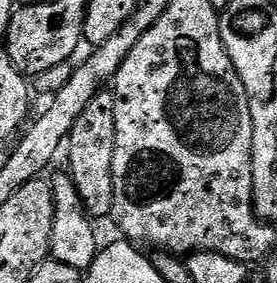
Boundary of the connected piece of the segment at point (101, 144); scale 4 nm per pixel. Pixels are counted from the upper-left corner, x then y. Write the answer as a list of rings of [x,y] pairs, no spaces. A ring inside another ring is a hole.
[[[107,88],[93,96],[85,112],[77,116],[77,124],[73,124],[71,134],[65,143],[65,158],[67,154],[68,166],[66,169],[81,196],[81,204],[95,220],[110,219],[113,208],[113,152],[117,140],[115,100],[114,93]]]

